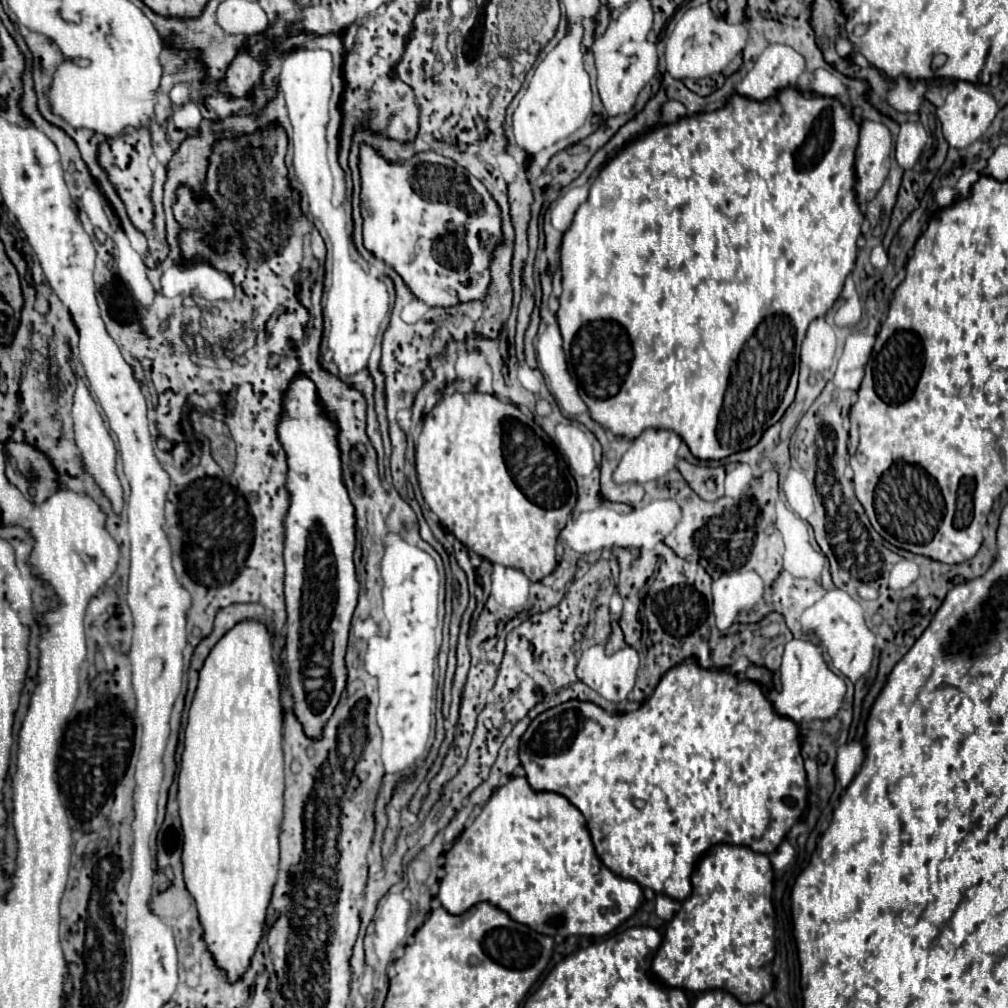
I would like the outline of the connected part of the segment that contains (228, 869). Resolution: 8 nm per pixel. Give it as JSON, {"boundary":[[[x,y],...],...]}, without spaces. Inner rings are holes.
{"boundary":[[[245,620],[239,622],[235,628],[231,628],[211,650],[211,654],[205,660],[205,666],[199,672],[199,686],[189,710],[189,722],[185,728],[185,750],[181,758],[181,768],[179,768],[179,816],[183,824],[183,874],[185,874],[185,884],[191,896],[197,902],[199,910],[199,922],[205,930],[203,938],[209,946],[209,952],[215,958],[215,964],[227,972],[229,982],[235,982],[239,974],[243,974],[249,968],[251,956],[257,948],[257,942],[263,932],[265,924],[265,910],[271,900],[271,890],[277,878],[277,864],[279,864],[279,826],[283,820],[283,750],[281,750],[281,726],[283,726],[283,710],[281,710],[281,700],[279,700],[279,676],[275,670],[273,662],[273,652],[271,652],[271,634],[267,628],[259,622]]]}

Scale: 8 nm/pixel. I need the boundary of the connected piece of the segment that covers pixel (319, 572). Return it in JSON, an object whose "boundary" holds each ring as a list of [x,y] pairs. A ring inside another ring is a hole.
{"boundary":[[[299,374],[283,400],[285,412],[279,424],[279,440],[287,452],[287,488],[291,494],[291,506],[285,518],[285,602],[287,602],[287,680],[295,700],[295,714],[303,724],[307,736],[321,736],[321,730],[339,696],[345,688],[345,648],[351,626],[351,616],[357,606],[359,582],[355,578],[353,550],[355,550],[355,516],[347,488],[341,480],[341,460],[337,448],[337,428],[331,418],[325,416],[313,382]]]}

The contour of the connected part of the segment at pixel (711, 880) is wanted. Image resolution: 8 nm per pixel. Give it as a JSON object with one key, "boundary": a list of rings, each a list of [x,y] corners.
{"boundary":[[[717,844],[707,850],[691,876],[693,892],[681,904],[665,930],[665,938],[653,958],[651,970],[673,988],[685,988],[691,992],[719,988],[733,994],[739,1002],[759,1002],[771,988],[771,964],[775,956],[775,928],[773,928],[773,870],[765,854],[755,854],[745,846]]]}

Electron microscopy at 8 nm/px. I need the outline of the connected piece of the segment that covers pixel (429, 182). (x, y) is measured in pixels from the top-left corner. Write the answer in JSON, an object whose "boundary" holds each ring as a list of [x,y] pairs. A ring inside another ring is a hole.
{"boundary":[[[367,142],[359,144],[359,174],[361,174],[361,202],[363,202],[363,210],[361,216],[365,220],[365,248],[379,260],[383,260],[387,266],[391,266],[405,282],[405,286],[409,286],[409,290],[423,300],[429,306],[455,306],[457,302],[469,302],[469,300],[483,300],[485,298],[485,290],[489,286],[489,260],[491,260],[491,252],[495,248],[497,242],[501,242],[501,214],[497,204],[493,202],[493,198],[489,196],[487,188],[473,178],[471,174],[467,174],[467,170],[463,166],[459,166],[457,162],[453,162],[451,158],[445,158],[441,154],[435,152],[419,152],[409,160],[401,160],[401,162],[393,162],[387,160],[385,156],[381,156],[373,146],[369,146]]]}

